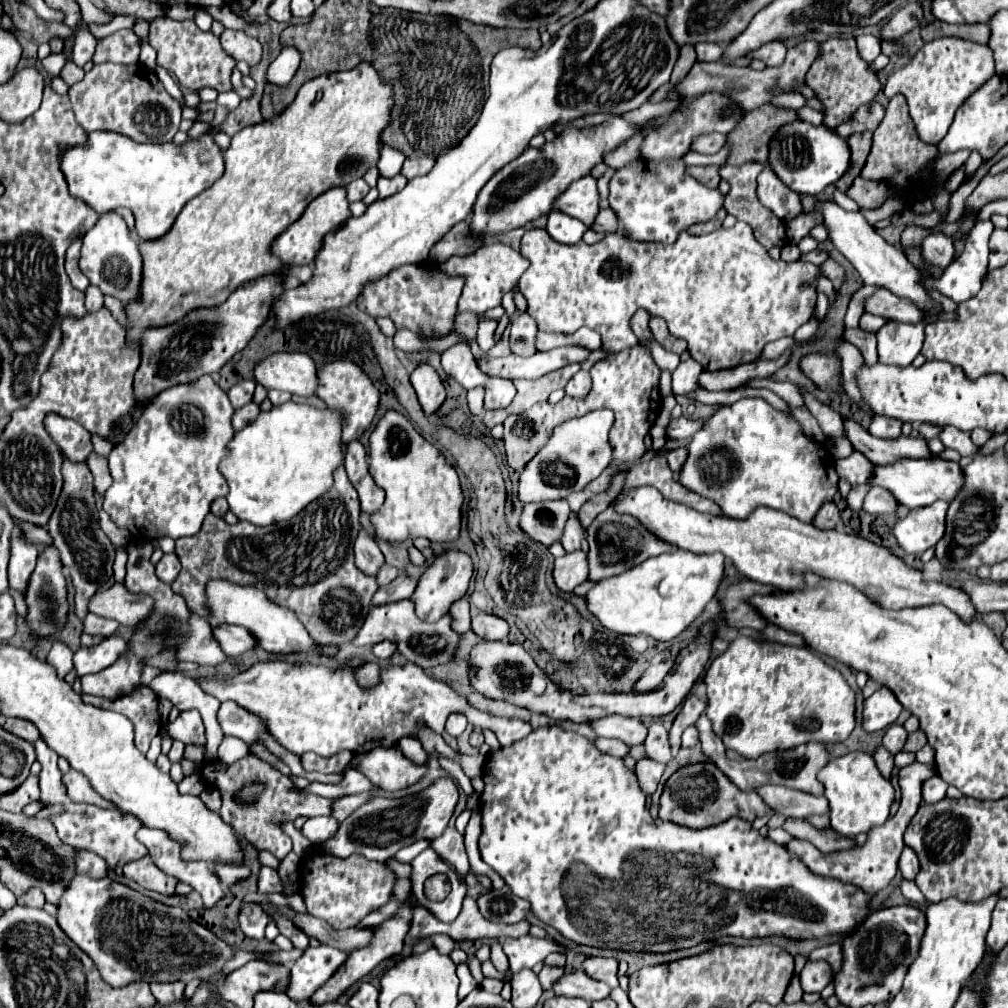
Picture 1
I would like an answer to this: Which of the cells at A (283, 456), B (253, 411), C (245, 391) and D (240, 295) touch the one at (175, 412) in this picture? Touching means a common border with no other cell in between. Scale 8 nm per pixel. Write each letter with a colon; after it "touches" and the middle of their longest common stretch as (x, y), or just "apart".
A: touches (221, 461)
B: touches (232, 422)
C: touches (230, 401)
D: touches (174, 386)

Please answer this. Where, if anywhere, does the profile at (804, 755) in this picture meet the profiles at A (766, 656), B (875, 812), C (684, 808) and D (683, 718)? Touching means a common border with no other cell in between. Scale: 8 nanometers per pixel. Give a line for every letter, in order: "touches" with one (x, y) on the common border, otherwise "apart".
A: touches (713, 730)
B: touches (819, 780)
C: touches (729, 778)
D: touches (699, 717)

